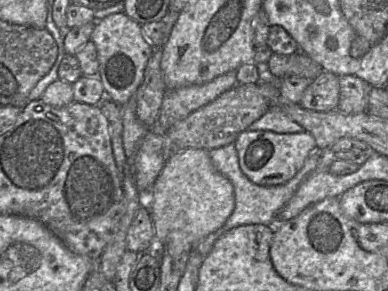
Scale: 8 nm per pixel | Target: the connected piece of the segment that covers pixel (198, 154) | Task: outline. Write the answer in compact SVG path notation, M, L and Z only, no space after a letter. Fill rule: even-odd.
M186 148L169 156L149 192L149 211L155 237L163 242L173 230L182 230L194 236L194 248L198 241L221 228L233 212L235 206L234 189L229 179L213 165L208 150Z

